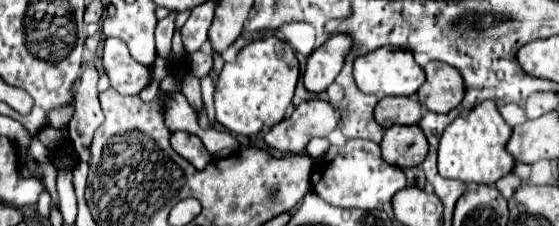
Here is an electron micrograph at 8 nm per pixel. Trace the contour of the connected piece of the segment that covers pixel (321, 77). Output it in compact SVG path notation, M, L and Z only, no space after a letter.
M335 34L331 36L321 48L317 48L307 62L303 82L309 92L323 92L327 86L335 80L335 76L341 72L341 66L345 62L347 52L351 50L353 40L347 34Z

